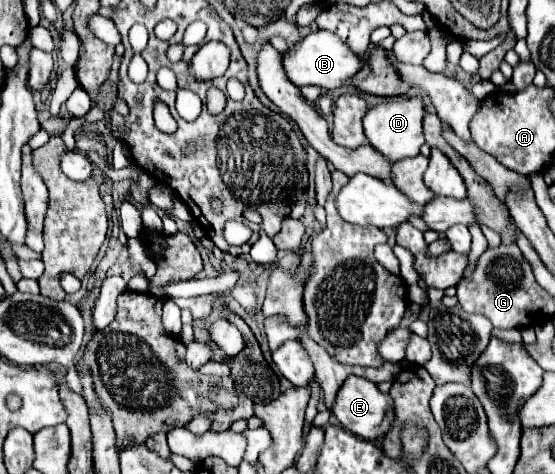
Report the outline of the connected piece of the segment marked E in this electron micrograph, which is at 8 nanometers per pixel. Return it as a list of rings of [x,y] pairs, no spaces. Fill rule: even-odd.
[[[356,375],[348,377],[348,381],[340,387],[340,393],[336,395],[336,401],[332,405],[332,415],[344,425],[344,429],[370,441],[384,437],[384,433],[390,429],[390,423],[394,421],[390,395],[380,393],[374,383],[368,383],[368,379]]]

